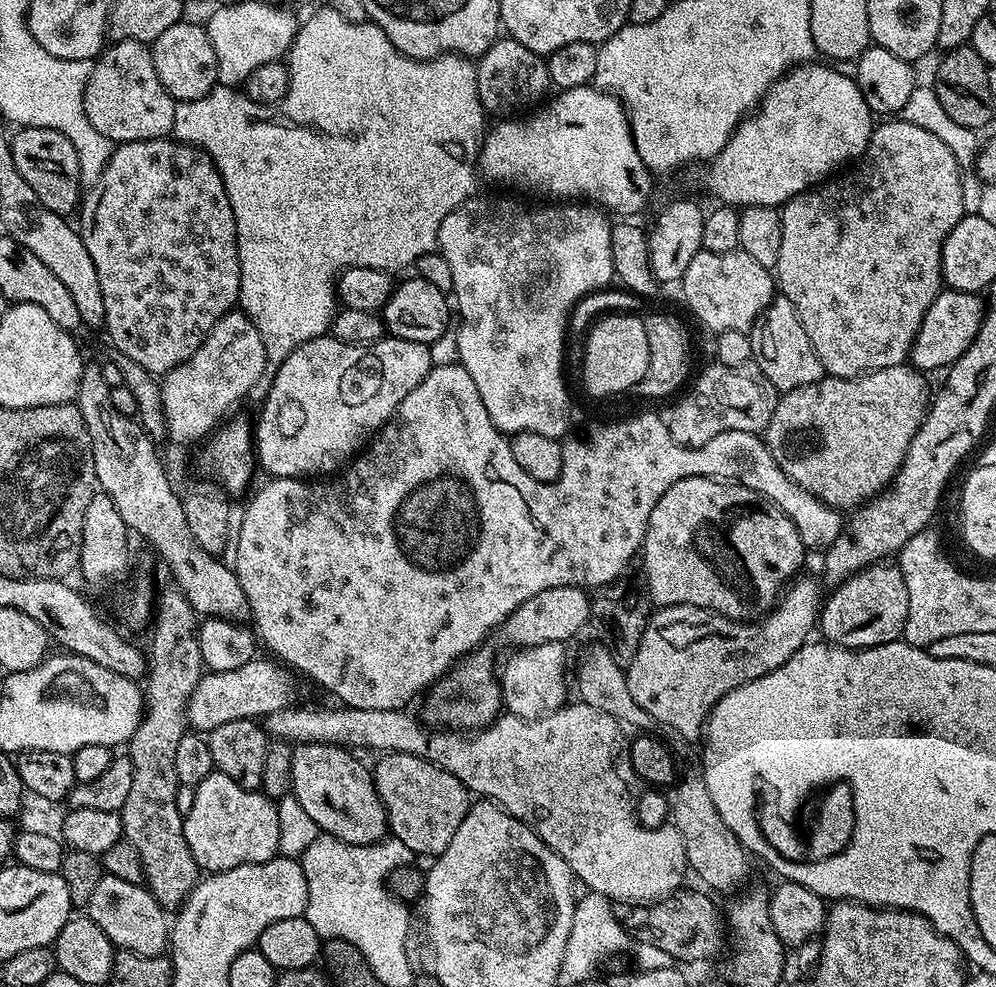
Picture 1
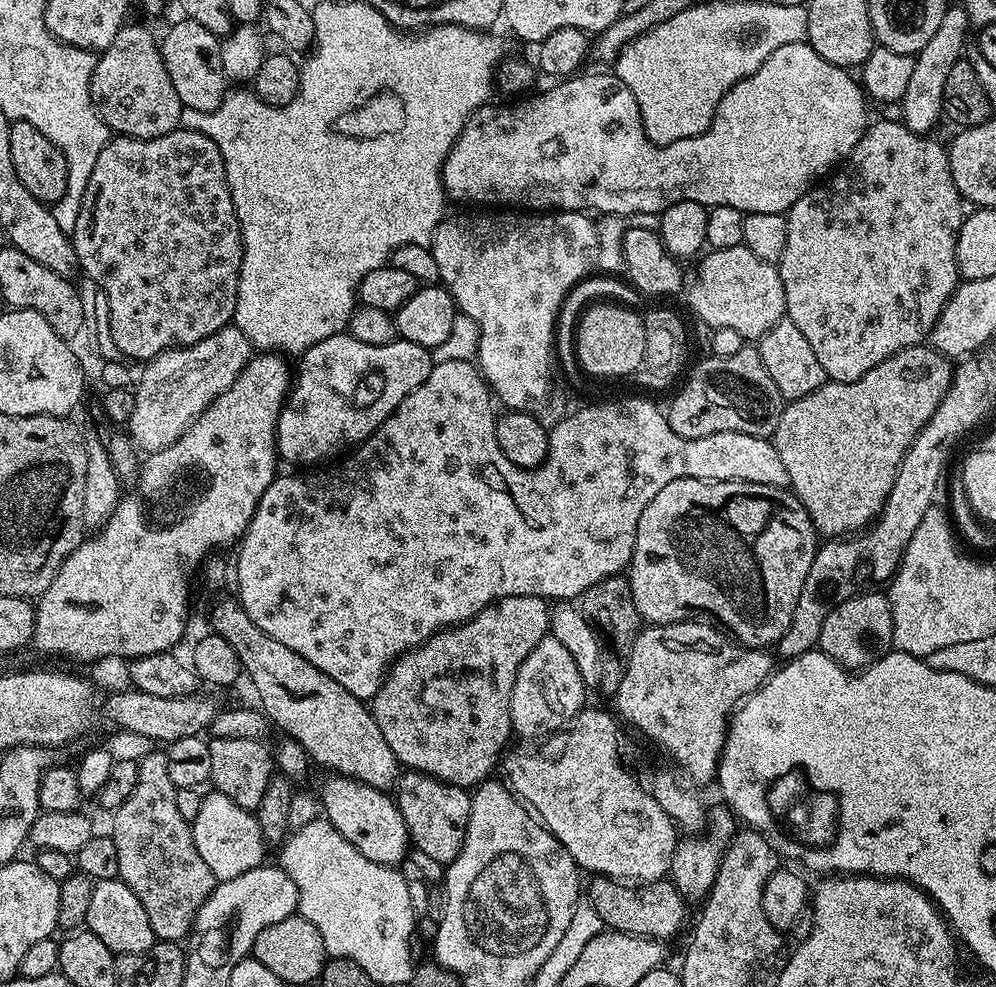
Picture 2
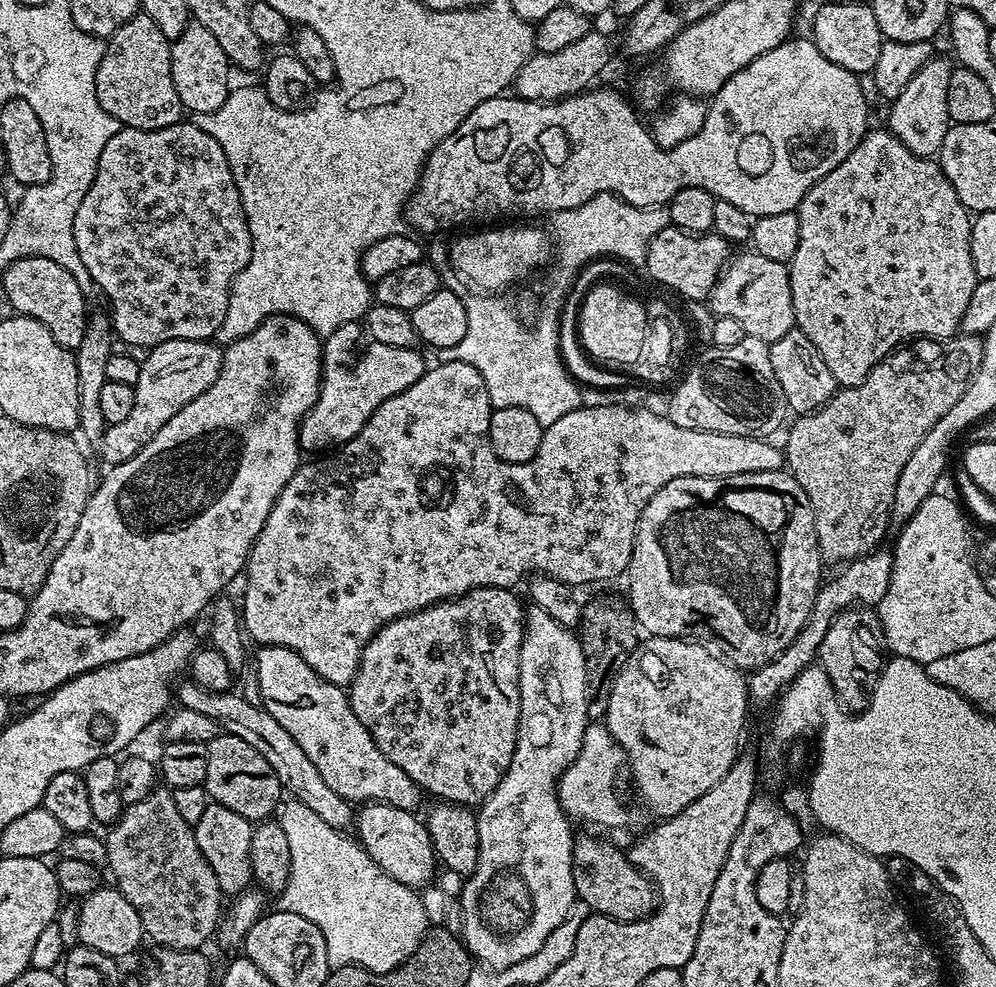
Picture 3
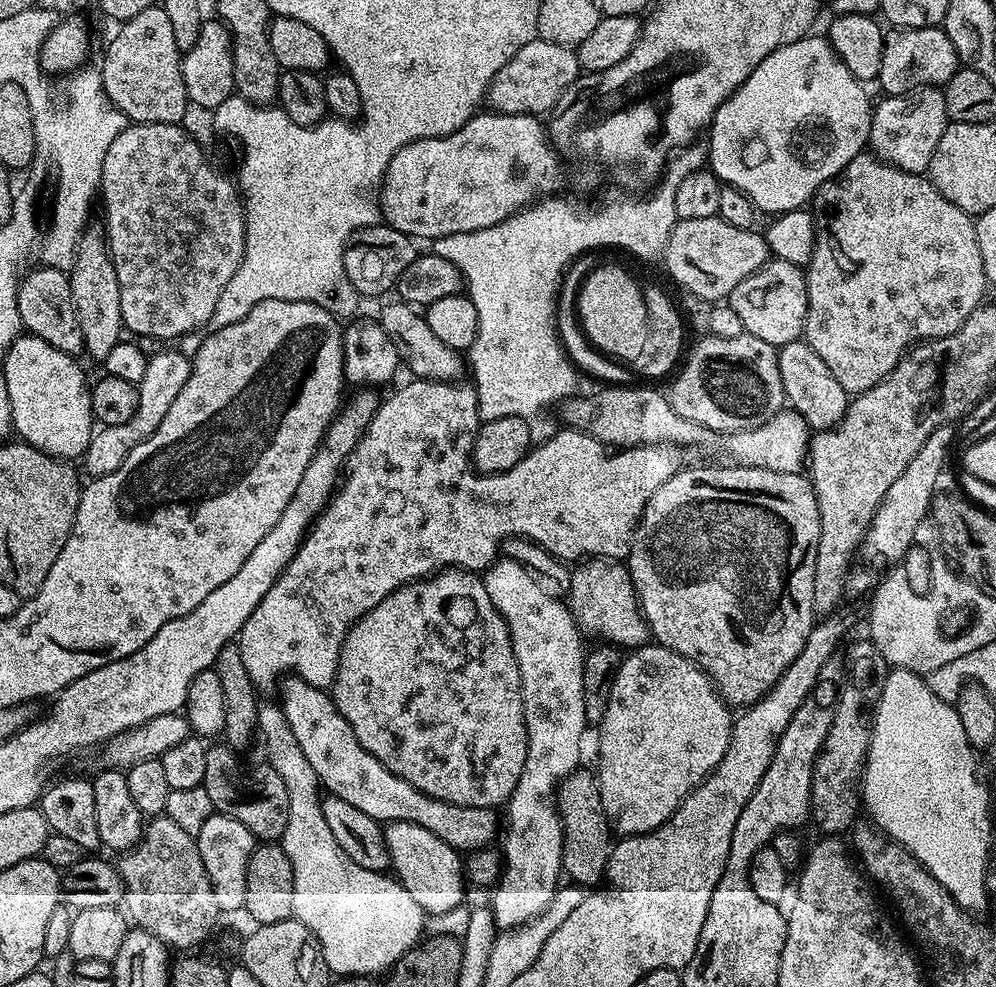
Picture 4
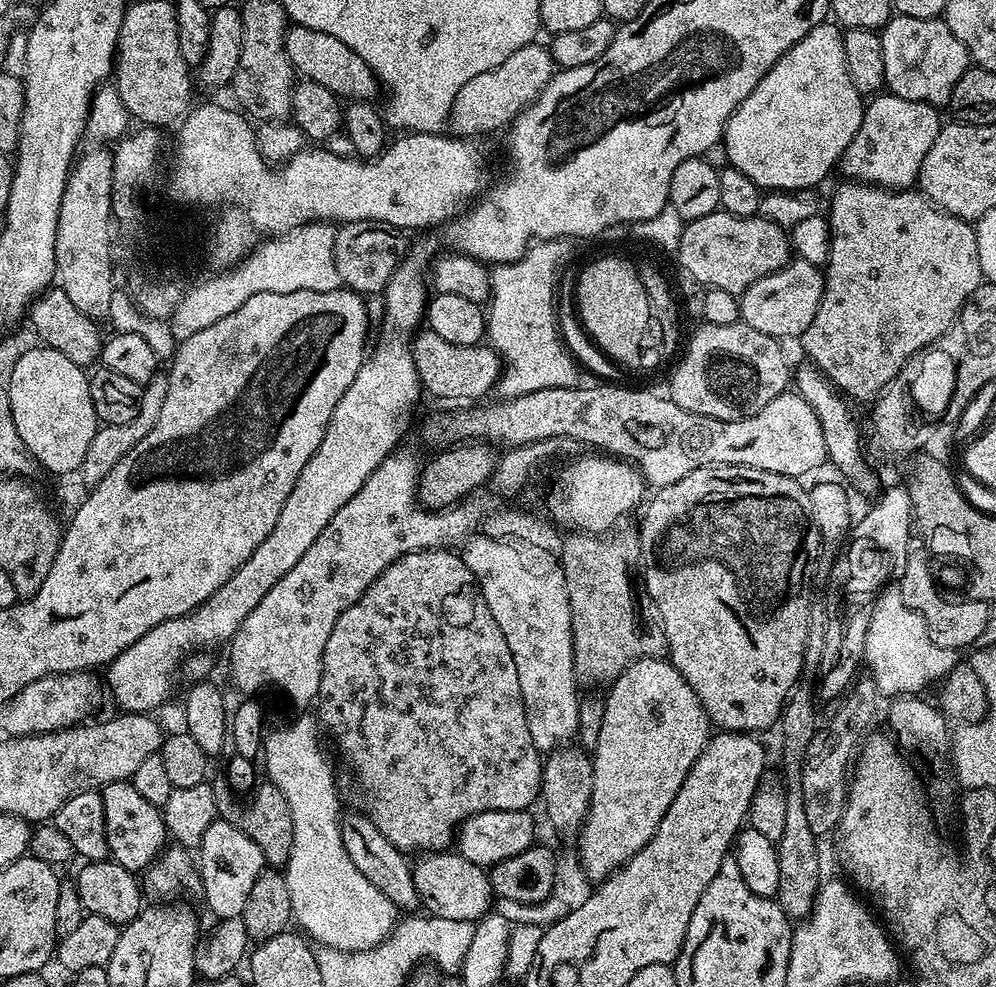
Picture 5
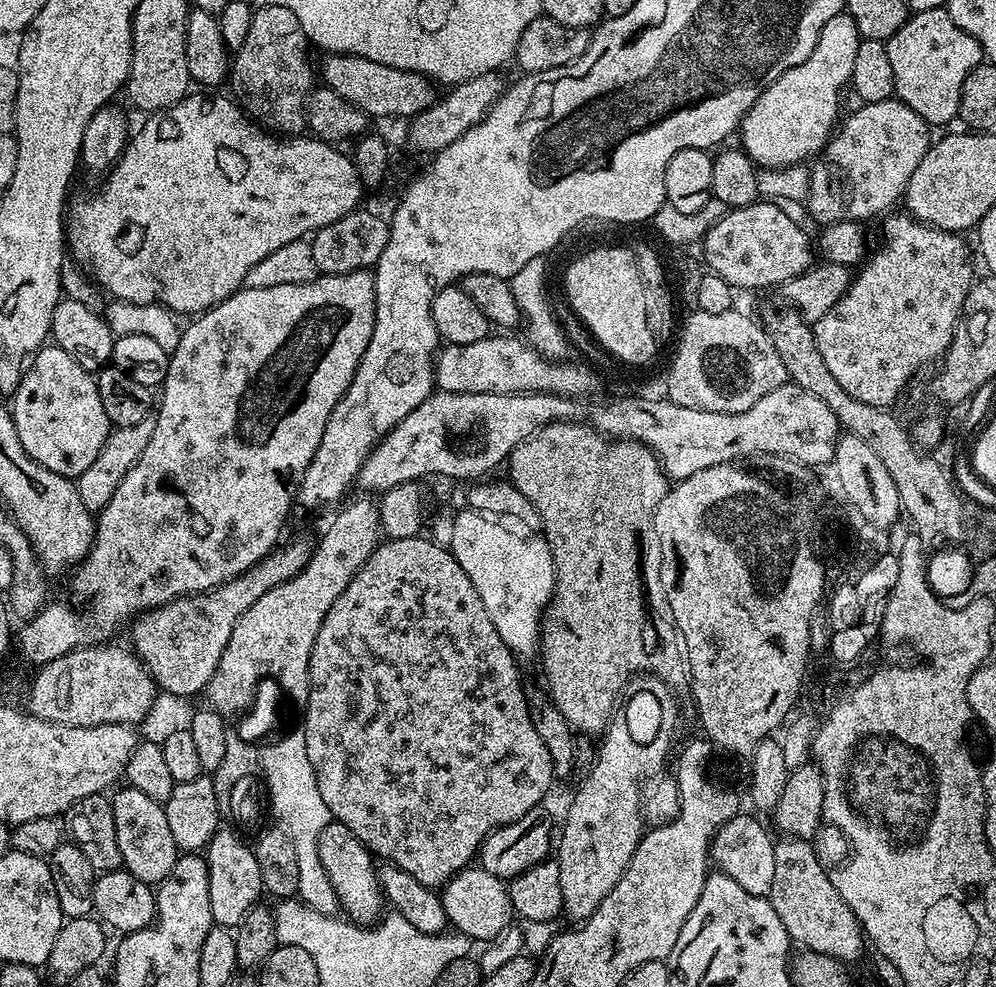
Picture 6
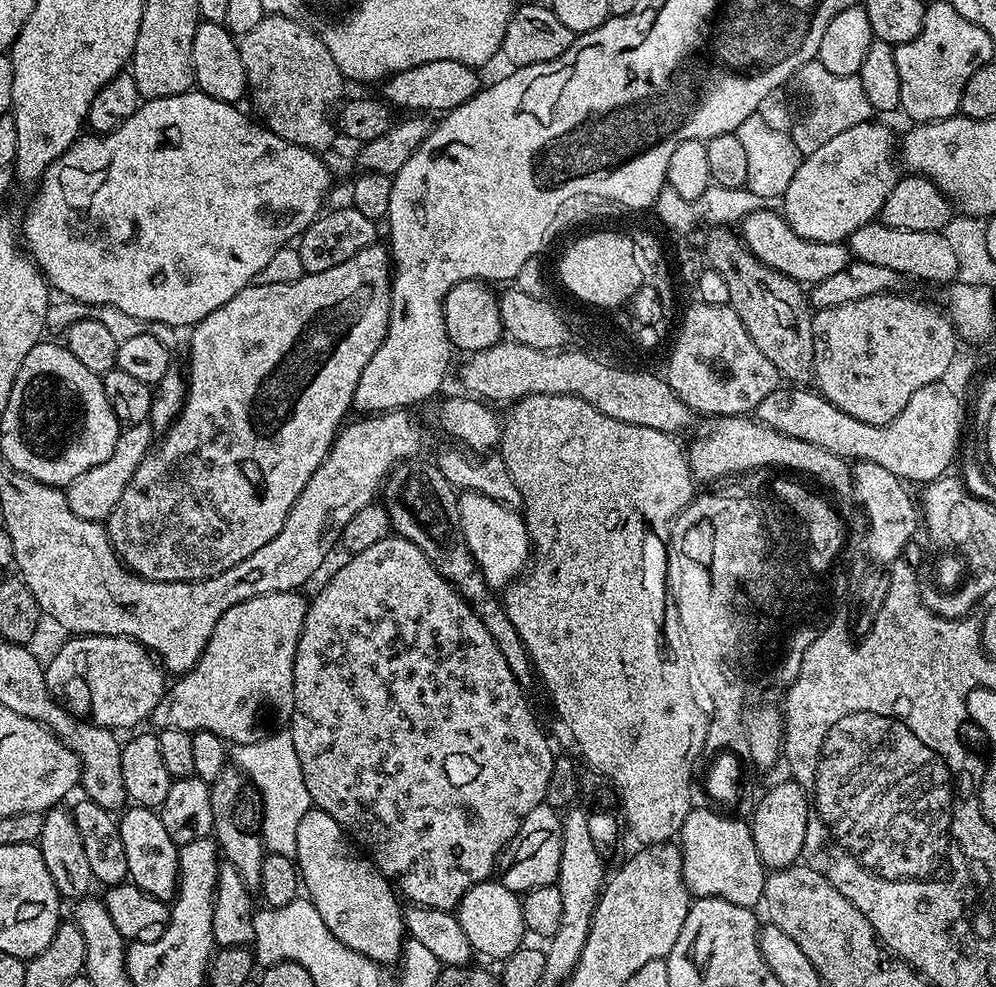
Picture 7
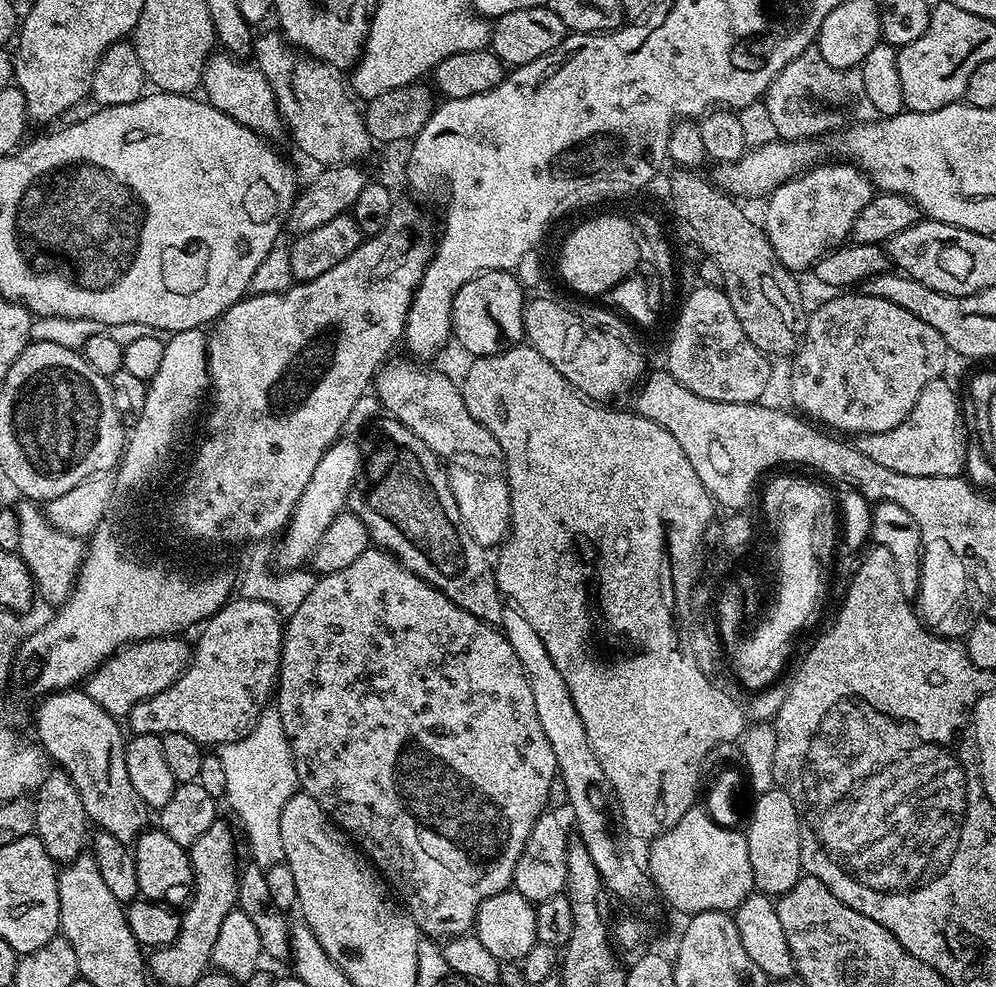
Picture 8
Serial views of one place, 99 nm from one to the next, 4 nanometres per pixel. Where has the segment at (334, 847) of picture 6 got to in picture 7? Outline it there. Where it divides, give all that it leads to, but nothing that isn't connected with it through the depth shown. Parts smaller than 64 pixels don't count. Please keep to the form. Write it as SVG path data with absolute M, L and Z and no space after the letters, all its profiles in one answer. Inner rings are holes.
M313 807L298 822L298 842L296 843L295 864L299 868L303 891L307 899L322 914L322 922L332 931L347 948L361 952L371 960L395 965L402 955L406 929L404 914L398 893L387 876L372 863L367 855L350 839L344 827L330 814Z

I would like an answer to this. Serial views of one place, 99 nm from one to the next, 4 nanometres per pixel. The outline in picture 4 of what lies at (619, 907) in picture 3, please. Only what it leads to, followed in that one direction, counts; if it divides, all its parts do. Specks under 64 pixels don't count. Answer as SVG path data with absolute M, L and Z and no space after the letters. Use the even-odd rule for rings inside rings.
M581 766L575 772L571 772L556 791L556 808L560 811L564 831L562 872L567 879L569 876L572 879L569 881L576 886L596 886L605 879L608 856L614 843L614 833L609 825L606 810L602 806L600 781L595 771L587 772L586 768Z

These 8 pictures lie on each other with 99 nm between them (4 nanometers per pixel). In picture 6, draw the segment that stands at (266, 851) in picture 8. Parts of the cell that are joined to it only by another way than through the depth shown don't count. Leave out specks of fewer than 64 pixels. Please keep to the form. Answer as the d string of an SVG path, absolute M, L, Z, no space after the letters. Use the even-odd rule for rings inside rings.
M296 730L286 733L273 744L267 744L259 749L260 772L267 785L271 811L276 811L276 816L280 819L277 820L279 827L290 834L290 842L294 842L294 850L298 854L299 899L313 906L323 905L323 900L331 901L334 893L326 870L318 858L318 838L329 824L330 817L326 802L322 802L318 782L314 778L314 766L310 766L310 758L306 756L306 738L303 731Z

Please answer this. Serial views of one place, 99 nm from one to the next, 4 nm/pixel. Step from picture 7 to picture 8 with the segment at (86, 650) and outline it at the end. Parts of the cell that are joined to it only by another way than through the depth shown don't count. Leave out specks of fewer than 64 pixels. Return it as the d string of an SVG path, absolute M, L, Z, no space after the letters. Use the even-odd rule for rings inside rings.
M179 635L159 636L153 640L139 640L136 644L127 644L104 664L101 664L86 681L86 691L102 710L117 718L127 717L128 711L138 702L154 694L162 694L182 673L188 670L192 662L193 649Z

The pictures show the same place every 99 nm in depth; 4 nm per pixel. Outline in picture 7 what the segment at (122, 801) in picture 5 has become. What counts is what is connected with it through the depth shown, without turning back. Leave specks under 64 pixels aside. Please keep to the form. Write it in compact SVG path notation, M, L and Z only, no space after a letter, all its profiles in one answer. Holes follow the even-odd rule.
M132 806L123 815L119 821L122 846L126 849L126 863L129 867L127 879L154 898L165 902L175 900L180 887L180 849L170 834L166 834L166 826L162 826L159 811Z

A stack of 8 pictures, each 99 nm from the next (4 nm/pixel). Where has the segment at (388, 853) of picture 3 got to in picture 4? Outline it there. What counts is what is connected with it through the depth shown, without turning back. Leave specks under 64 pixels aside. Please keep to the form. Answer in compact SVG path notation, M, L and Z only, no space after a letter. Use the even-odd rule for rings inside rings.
M394 820L384 828L384 841L386 850L390 850L390 868L395 879L403 888L410 890L414 902L418 902L428 916L446 914L446 910L459 908L465 903L466 881L461 853L442 842L438 834L430 834L426 826L418 826L414 822Z

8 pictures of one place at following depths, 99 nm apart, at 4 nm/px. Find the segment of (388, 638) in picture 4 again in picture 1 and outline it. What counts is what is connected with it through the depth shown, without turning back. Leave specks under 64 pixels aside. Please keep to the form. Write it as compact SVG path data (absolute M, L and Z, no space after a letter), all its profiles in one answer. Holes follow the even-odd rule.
M554 586L550 590L542 590L542 594L534 594L534 598L526 598L526 602L522 602L522 606L515 608L499 625L498 632L516 650L538 644L559 644L578 635L584 623L589 623L591 615L592 602L585 589L579 586ZM485 642L465 654L427 689L423 697L423 700L425 699L423 719L429 725L440 730L475 730L494 723L496 717L501 715L504 695L500 693L496 652L490 645L491 643Z

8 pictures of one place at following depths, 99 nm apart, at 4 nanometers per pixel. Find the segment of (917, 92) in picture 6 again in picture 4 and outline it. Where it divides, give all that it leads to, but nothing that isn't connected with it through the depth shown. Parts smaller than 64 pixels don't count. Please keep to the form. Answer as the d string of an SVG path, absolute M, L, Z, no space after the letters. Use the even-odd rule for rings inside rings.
M943 27L892 28L884 33L882 70L878 77L881 93L897 96L922 86L943 86L961 67L954 42L946 38Z

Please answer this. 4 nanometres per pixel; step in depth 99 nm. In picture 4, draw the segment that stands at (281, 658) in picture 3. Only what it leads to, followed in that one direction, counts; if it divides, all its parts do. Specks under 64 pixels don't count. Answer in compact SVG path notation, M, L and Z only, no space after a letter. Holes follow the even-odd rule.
M288 674L283 677L278 692L284 695L284 701L282 701L284 720L290 726L294 739L298 741L298 746L302 746L302 754L306 754L306 762L310 762L310 766L314 766L314 774L319 778L325 793L342 798L345 802L351 802L358 810L370 814L370 818L381 822L397 820L398 822L414 822L418 826L426 826L426 830L430 830L430 834L438 834L438 838L442 838L442 842L446 842L461 854L474 852L477 848L487 848L493 843L491 840L495 836L497 839L502 828L502 820L501 817L496 817L497 813L493 809L482 806L458 806L450 802L435 800L422 794L422 790L410 786L410 782L406 782L406 778L398 778L398 774L386 770L386 766L382 766L382 762L378 762L378 758L374 758L374 754L370 754L370 750L361 746L350 722L346 722L346 718L342 718L338 706L325 689L310 686L302 677Z

